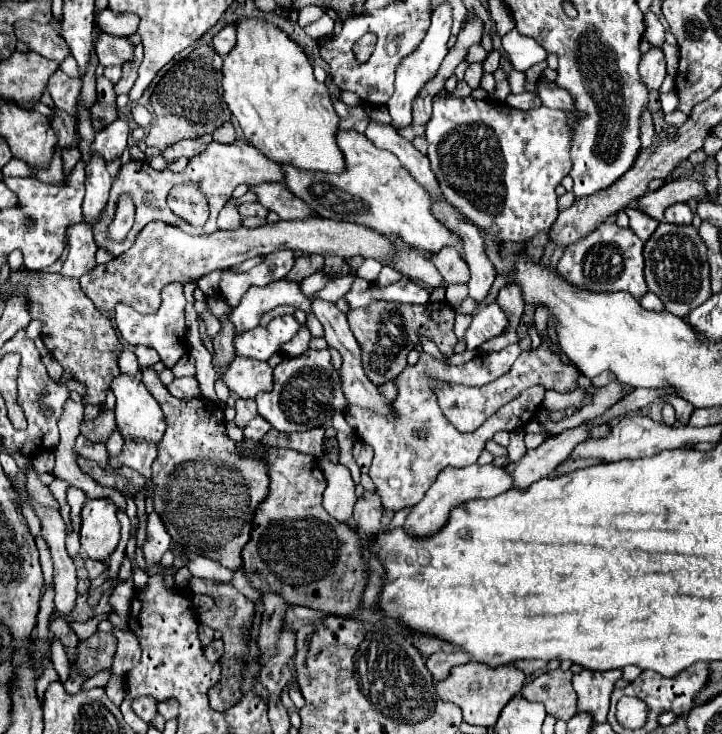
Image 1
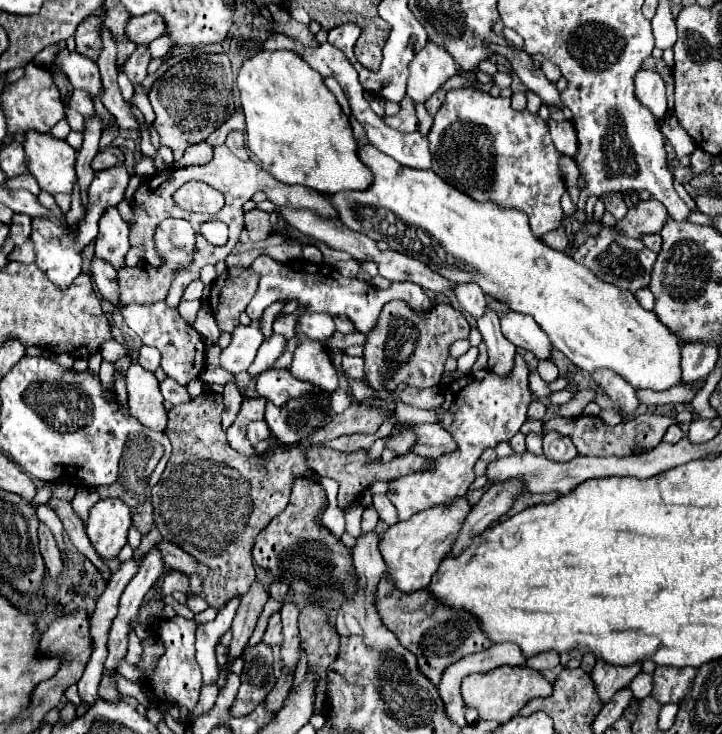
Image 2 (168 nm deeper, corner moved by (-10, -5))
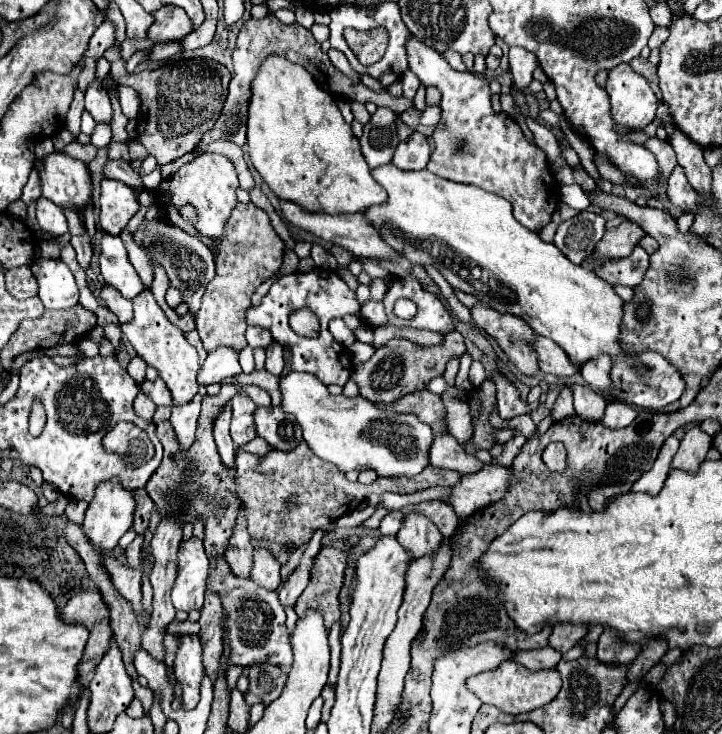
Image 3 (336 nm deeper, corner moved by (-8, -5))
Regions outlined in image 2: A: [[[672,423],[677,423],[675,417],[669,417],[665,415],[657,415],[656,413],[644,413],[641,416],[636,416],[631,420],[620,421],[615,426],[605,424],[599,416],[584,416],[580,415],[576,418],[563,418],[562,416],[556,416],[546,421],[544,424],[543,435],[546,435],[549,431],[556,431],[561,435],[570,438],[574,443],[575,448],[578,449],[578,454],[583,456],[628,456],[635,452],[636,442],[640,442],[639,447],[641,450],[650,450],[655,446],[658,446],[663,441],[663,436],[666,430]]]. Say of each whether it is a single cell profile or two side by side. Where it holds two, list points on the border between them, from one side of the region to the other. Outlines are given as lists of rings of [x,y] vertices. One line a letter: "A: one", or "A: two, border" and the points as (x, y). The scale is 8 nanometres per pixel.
A: one

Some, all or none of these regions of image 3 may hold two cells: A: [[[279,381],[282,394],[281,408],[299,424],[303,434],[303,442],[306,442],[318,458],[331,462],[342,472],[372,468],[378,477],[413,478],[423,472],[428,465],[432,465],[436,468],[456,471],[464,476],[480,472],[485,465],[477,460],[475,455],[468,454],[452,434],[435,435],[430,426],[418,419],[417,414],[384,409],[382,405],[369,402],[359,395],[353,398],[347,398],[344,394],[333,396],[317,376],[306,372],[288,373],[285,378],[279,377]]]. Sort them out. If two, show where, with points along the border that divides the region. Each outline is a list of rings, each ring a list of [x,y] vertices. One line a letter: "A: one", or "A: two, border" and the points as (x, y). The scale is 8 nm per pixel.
A: two, border (435, 435), (428, 452), (430, 464)

